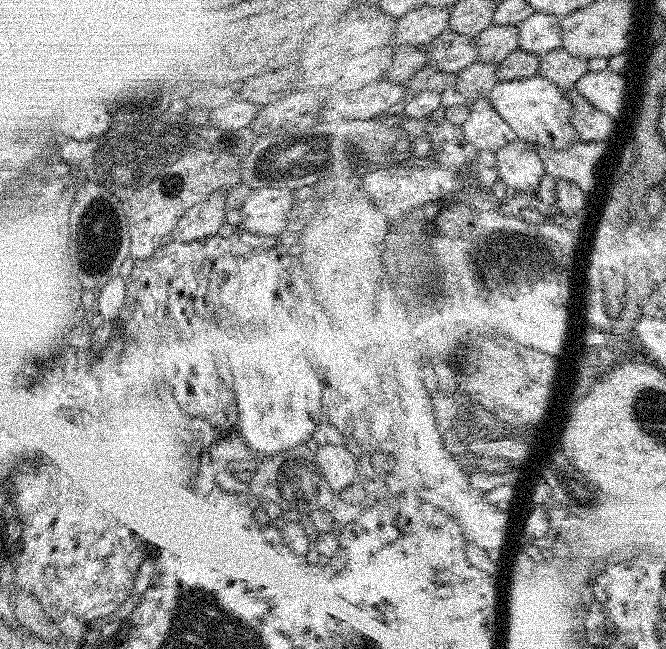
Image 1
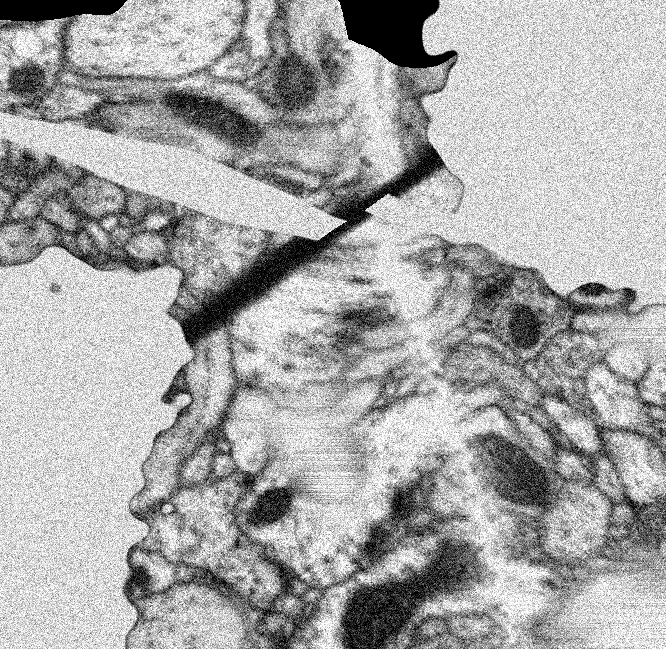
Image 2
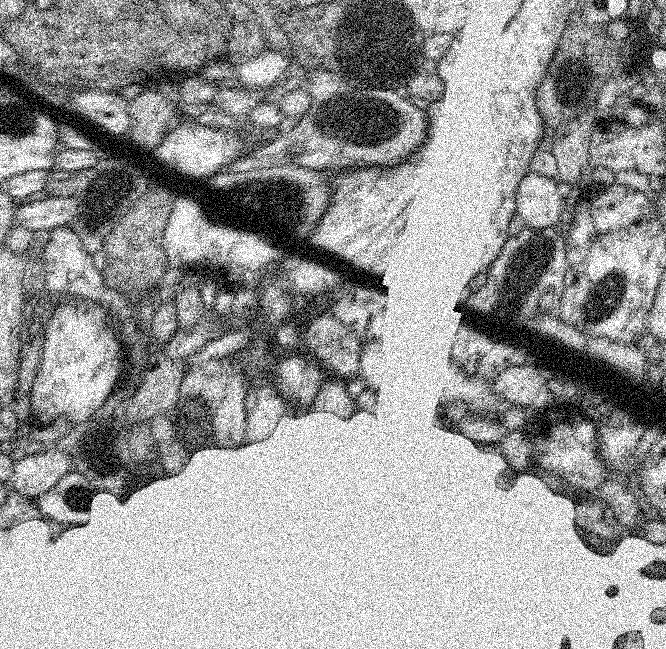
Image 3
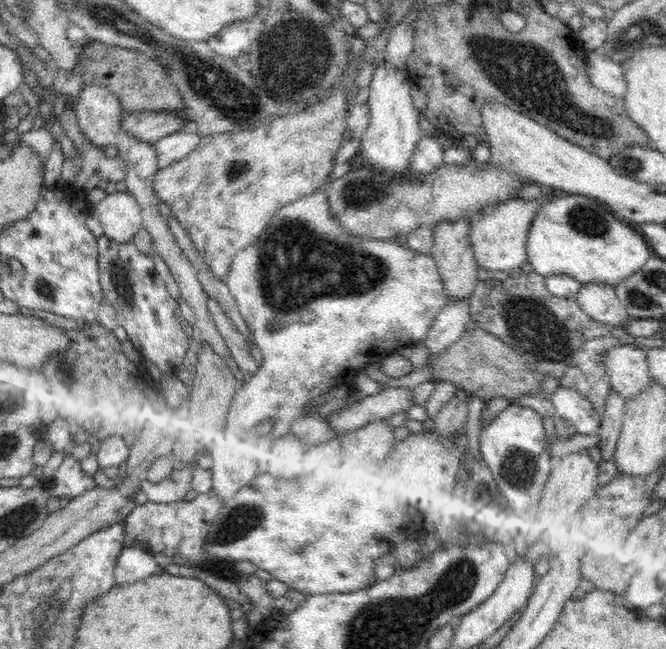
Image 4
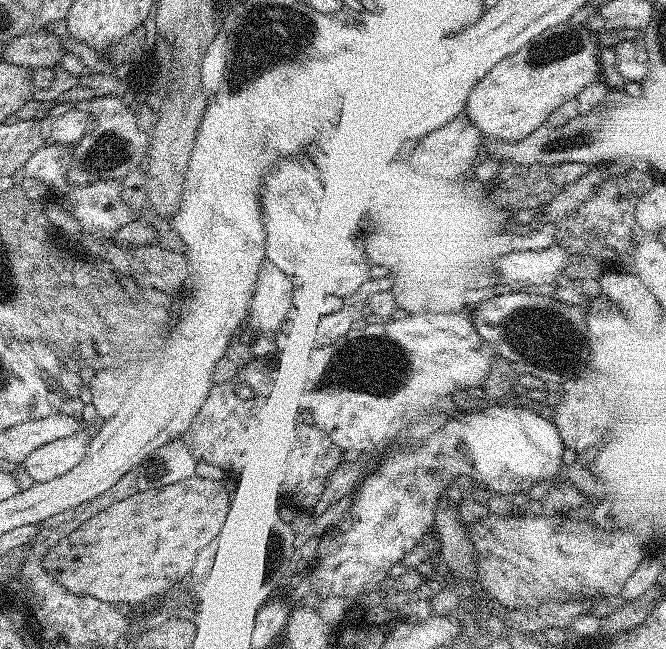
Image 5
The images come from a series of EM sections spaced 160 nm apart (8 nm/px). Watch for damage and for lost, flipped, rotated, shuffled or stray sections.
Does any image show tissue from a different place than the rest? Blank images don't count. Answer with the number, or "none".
1

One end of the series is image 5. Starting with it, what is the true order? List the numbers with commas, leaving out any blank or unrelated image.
5, 2, 4, 3

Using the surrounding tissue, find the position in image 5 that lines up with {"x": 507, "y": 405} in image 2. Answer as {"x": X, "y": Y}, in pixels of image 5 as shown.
{"x": 543, "y": 292}

